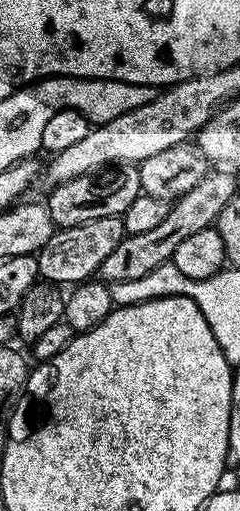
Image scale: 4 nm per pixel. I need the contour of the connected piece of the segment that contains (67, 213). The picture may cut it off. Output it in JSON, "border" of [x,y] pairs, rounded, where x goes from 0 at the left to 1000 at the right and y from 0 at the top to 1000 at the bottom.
{"border":[[[496,317],[471,325],[433,325],[421,333],[358,337],[358,344],[308,344],[308,352],[217,364],[204,374],[192,401],[208,431],[225,431],[254,450],[308,446],[308,438],[358,438],[371,431],[425,431],[425,423],[496,427],[592,376],[583,327],[558,317]]]}

